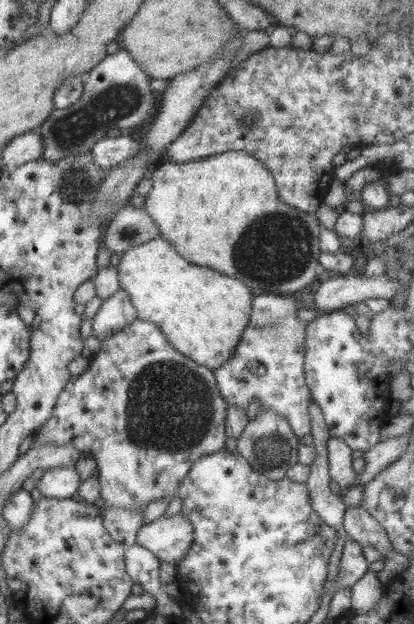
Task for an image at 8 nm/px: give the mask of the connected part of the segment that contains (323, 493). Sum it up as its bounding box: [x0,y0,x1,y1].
[305,399,346,528]

